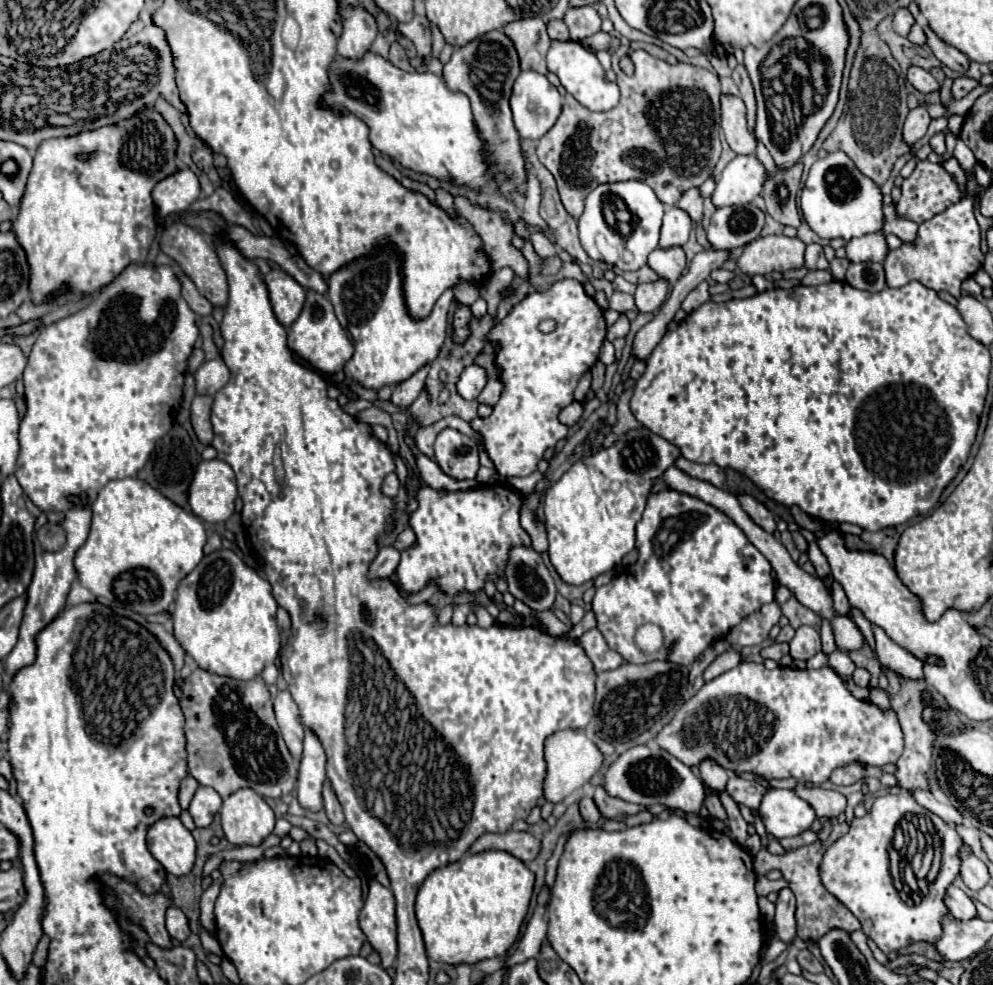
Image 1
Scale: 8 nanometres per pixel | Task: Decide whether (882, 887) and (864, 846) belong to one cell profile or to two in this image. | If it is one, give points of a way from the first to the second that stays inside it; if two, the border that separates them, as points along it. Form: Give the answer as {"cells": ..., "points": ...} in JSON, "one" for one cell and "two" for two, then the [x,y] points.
{"cells":"one","points":[[873,873]]}

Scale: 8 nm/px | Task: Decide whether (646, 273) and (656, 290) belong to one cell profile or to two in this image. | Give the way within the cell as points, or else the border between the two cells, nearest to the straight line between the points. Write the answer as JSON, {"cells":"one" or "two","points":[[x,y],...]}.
{"cells":"two","points":[[637,284],[656,281],[659,277]]}

